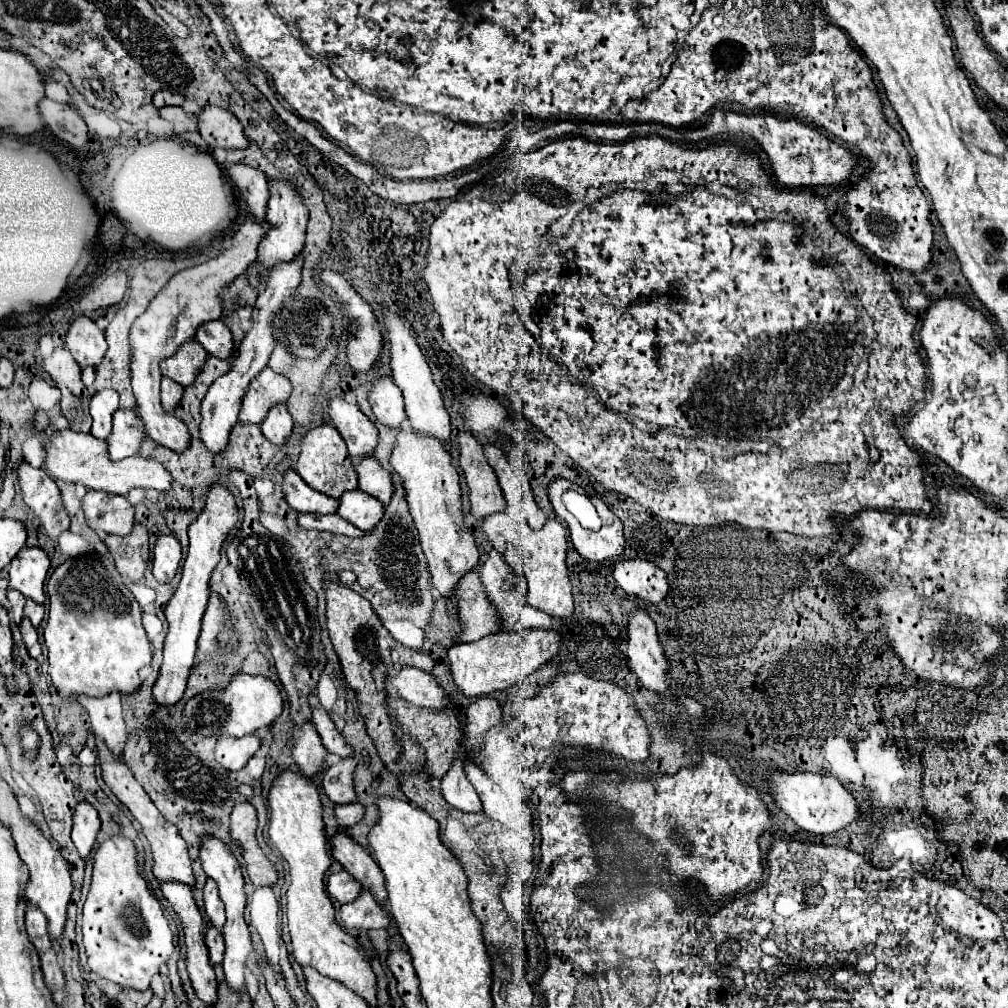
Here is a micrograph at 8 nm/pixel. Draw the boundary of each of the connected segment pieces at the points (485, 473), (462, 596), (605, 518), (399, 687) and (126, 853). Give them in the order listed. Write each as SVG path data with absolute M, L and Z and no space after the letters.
M470 431L458 433L458 449L460 449L460 467L466 477L468 497L470 497L470 513L474 517L486 517L506 509L506 501L502 497L498 479L494 471L486 465L486 457L482 453L482 445Z
M470 571L460 579L452 599L456 603L460 625L458 633L454 635L454 643L472 643L498 631L498 619L482 593L482 583L476 571Z
M562 477L552 479L550 485L548 485L548 499L550 499L550 503L552 503L556 515L562 517L562 521L566 523L568 533L570 533L570 539L572 539L572 543L574 543L574 549L576 549L584 559L590 559L590 561L604 561L604 559L610 559L610 557L618 557L618 555L624 551L624 533L622 533L622 523L620 523L620 519L606 507L606 503L604 503L602 499L594 499L594 507L596 507L596 511L598 511L598 515L600 515L600 519L602 519L602 527L600 527L600 531L584 529L584 527L578 523L578 519L576 519L572 513L568 513L566 507L564 507L564 503L560 501L562 491L566 491L566 489L570 489L570 481L566 481L566 479L562 479Z
M396 665L390 669L386 689L388 693L398 693L402 699L418 707L442 709L448 703L448 699L444 701L444 691L438 683L430 679L430 673L408 665Z
M122 835L106 839L94 853L92 887L82 909L82 933L90 969L102 979L136 991L146 991L150 987L152 977L160 973L160 967L168 963L174 953L174 935L170 931L168 919L164 917L160 903L148 891L144 877L138 873L134 843Z

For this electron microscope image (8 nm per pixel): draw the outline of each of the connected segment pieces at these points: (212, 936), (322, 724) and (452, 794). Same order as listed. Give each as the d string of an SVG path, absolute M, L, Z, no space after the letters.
M210 927L206 931L206 947L208 947L208 953L210 953L210 961L212 963L222 963L222 957L224 957L224 937L218 929Z
M308 695L308 701L310 701L310 709L312 709L312 723L324 743L324 747L334 753L334 755L340 755L340 757L348 757L352 753L352 749L346 745L344 737L336 731L332 719L328 717L328 713L322 709L318 697L314 695Z
M452 765L450 771L442 779L442 797L446 797L446 803L462 813L478 813L482 811L480 797L476 795L474 787L462 777L462 769L458 765Z

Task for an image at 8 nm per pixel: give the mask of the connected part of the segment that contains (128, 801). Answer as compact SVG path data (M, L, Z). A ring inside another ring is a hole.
M96 737L96 747L98 747L98 759L102 765L102 779L104 783L110 787L110 791L116 795L116 799L120 803L124 803L130 813L134 815L134 819L142 825L142 831L150 843L150 851L152 851L152 871L156 875L156 879L174 879L186 885L194 885L194 875L192 875L192 867L190 867L190 859L188 859L188 851L186 851L186 841L180 837L178 829L174 825L170 825L154 807L154 803L150 801L150 797L146 795L146 791L138 785L138 781L134 779L134 773L130 771L130 767L122 761L122 757L116 757L106 743L102 741L102 737Z

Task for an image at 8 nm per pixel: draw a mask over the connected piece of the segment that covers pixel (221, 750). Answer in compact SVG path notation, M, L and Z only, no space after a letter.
M246 735L240 739L218 739L214 755L216 761L228 771L240 771L246 761L258 751L260 739L256 735Z

